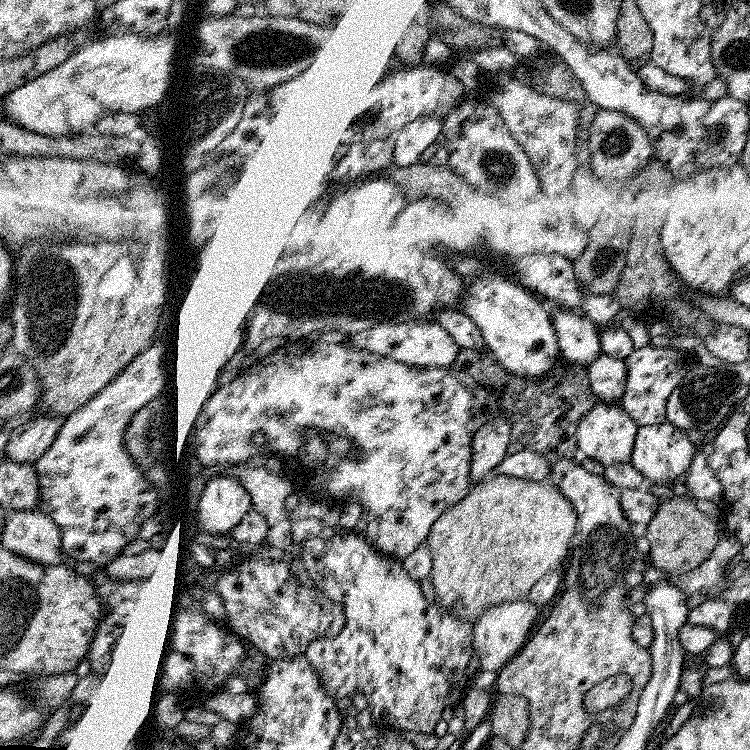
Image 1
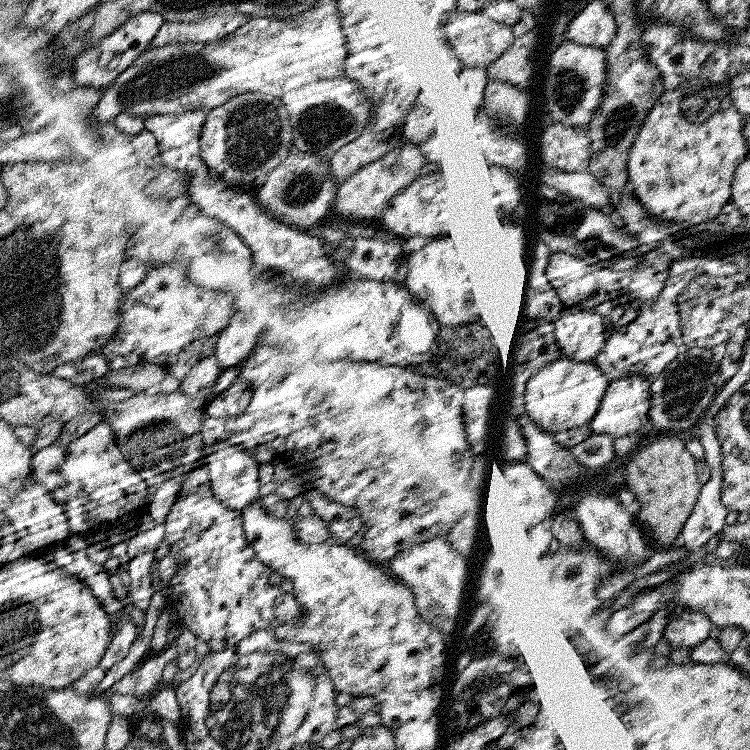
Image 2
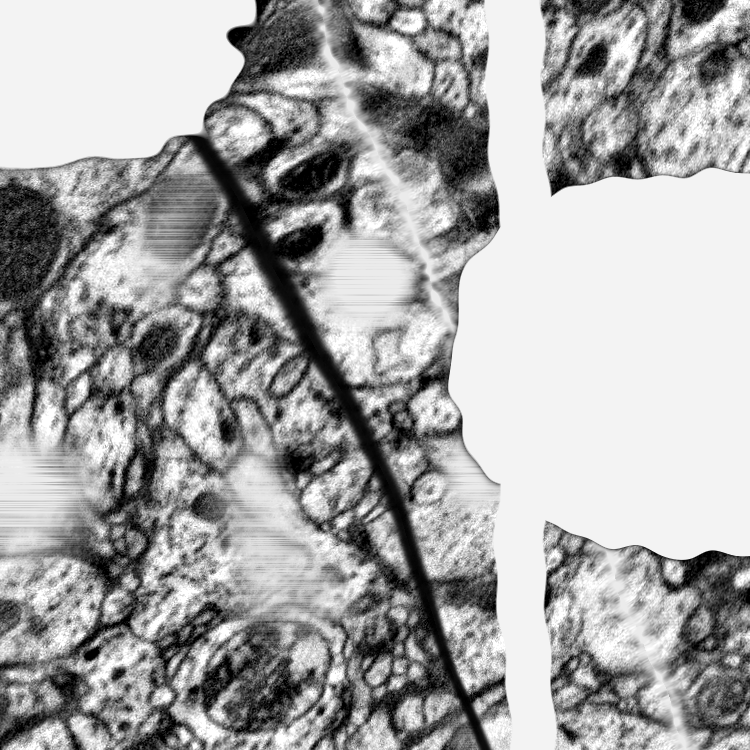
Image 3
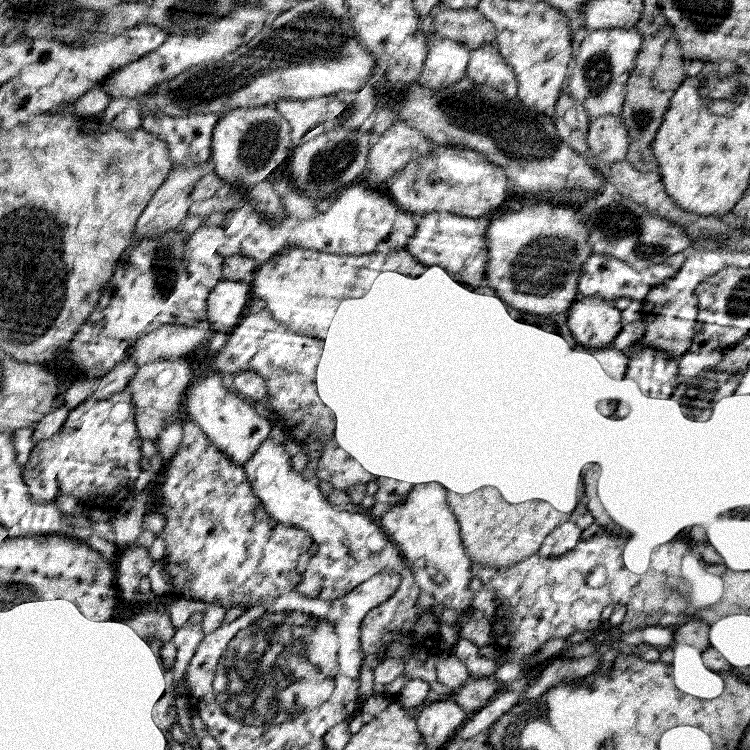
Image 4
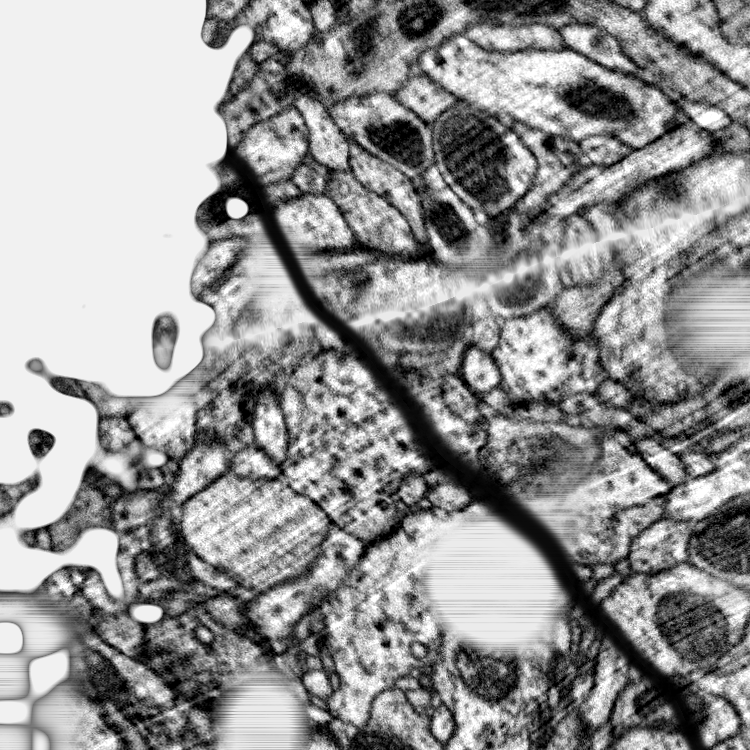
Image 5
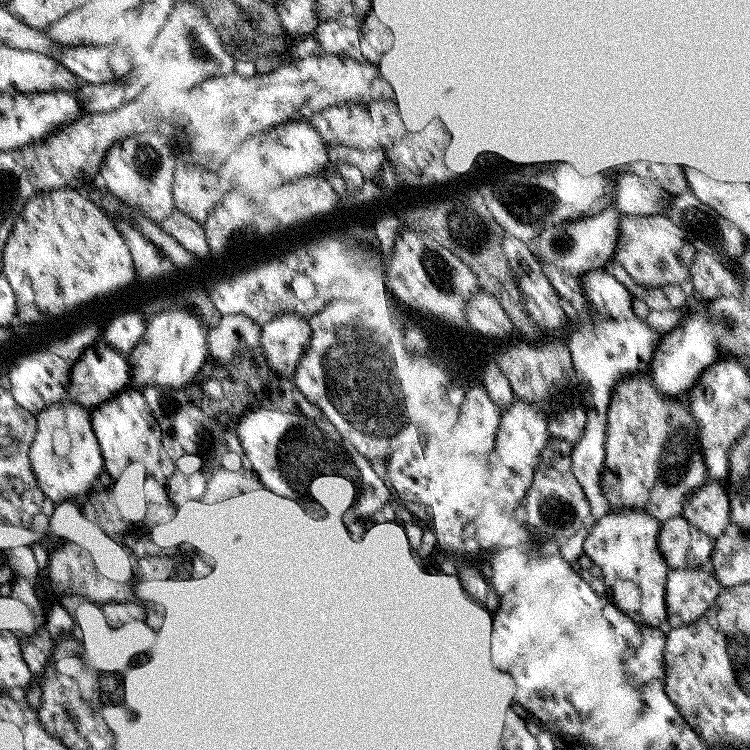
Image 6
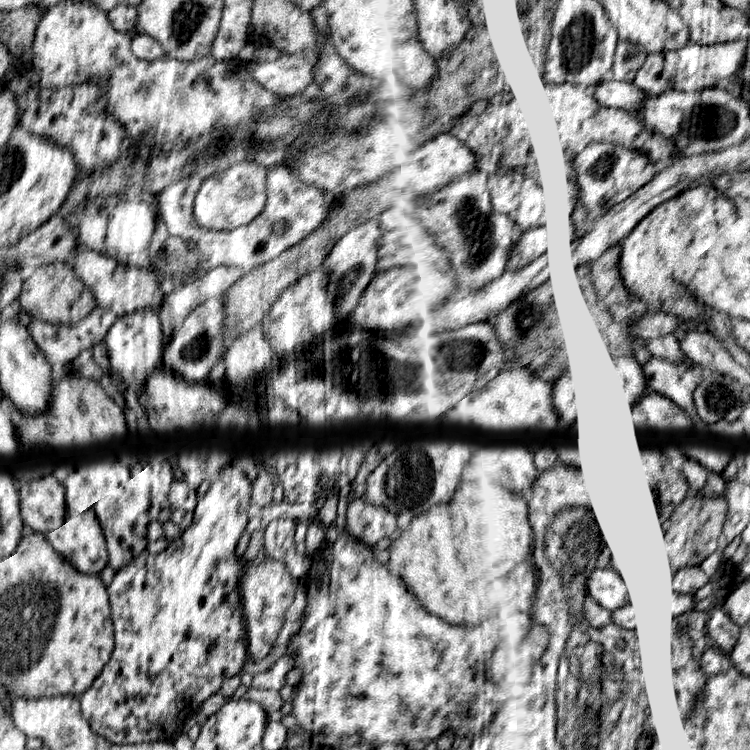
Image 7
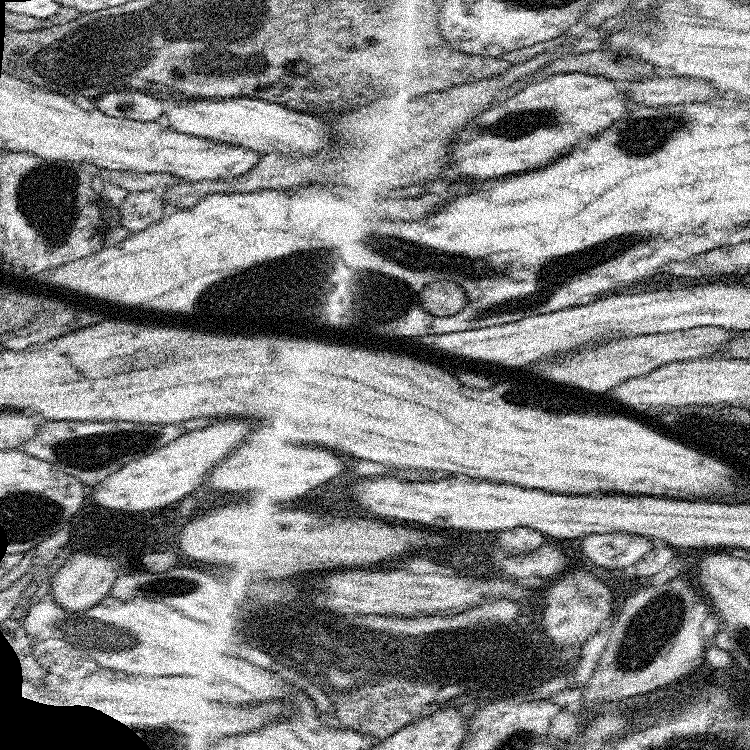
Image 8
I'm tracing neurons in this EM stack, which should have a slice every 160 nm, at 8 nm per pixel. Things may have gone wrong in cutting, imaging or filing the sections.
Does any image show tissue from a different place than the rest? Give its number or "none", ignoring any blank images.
8

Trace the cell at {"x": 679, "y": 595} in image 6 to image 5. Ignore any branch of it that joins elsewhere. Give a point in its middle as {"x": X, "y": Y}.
{"x": 659, "y": 548}

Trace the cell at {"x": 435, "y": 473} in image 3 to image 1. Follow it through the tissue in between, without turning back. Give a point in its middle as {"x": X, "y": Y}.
{"x": 530, "y": 466}

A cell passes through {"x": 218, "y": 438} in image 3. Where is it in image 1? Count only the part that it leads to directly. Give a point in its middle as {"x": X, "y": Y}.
{"x": 227, "y": 501}

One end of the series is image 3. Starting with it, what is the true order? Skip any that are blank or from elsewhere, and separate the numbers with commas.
3, 4, 2, 5, 1, 7, 6

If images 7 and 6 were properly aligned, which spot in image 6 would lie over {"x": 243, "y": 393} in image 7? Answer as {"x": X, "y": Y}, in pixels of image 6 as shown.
{"x": 480, "y": 325}

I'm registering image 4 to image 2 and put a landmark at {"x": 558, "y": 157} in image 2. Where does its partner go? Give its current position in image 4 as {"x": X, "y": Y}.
{"x": 588, "y": 158}

